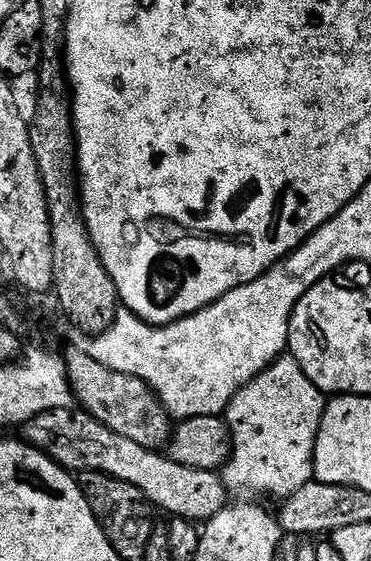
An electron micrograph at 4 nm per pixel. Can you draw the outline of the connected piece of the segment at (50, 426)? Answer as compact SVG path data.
M79 407L59 408L35 416L23 425L22 432L27 443L46 453L55 464L60 464L69 472L101 472L122 482L130 482L130 486L138 486L138 490L146 494L153 509L160 511L161 508L169 512L169 517L177 520L207 522L213 520L230 503L230 493L217 473L190 470L174 462L167 454L138 446L138 442L130 442L130 438L114 434Z

